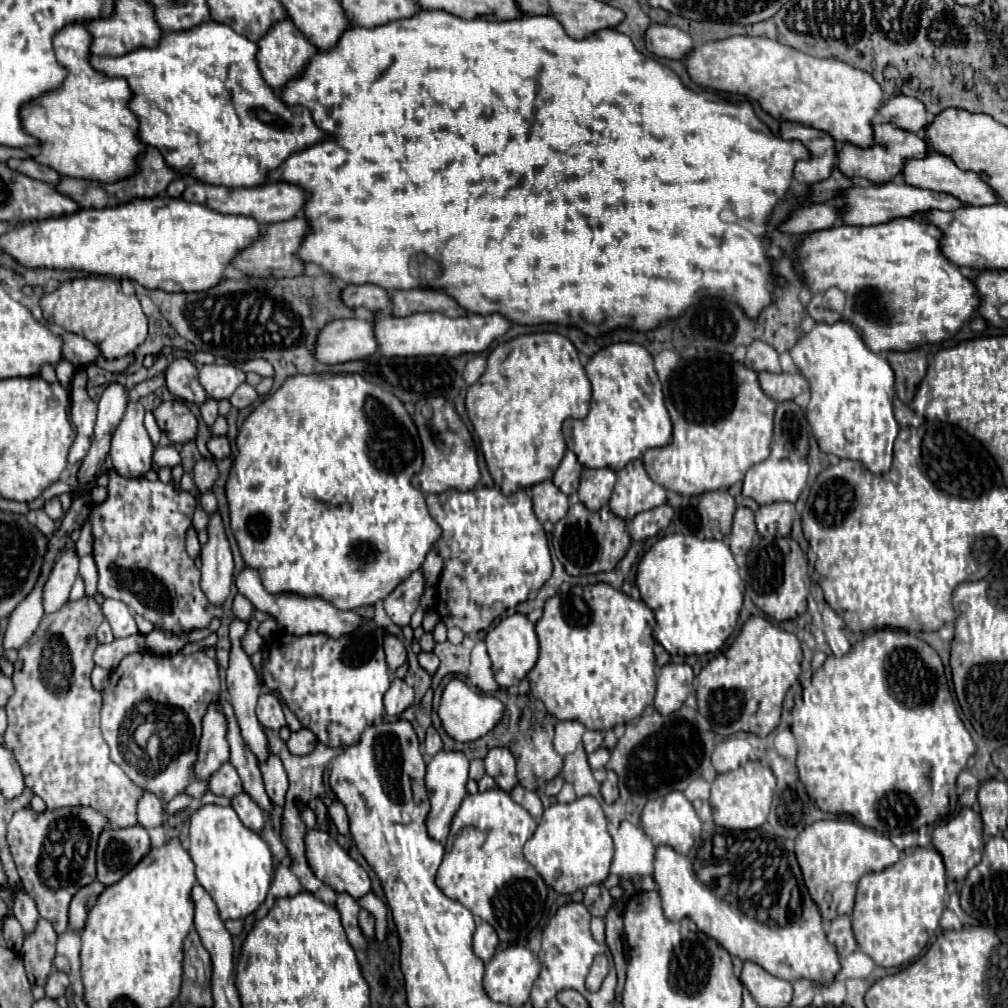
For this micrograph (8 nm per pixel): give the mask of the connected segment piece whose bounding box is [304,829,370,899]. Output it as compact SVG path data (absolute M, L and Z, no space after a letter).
M308 829L304 843L310 869L334 891L346 891L354 899L370 891L368 873L326 831Z

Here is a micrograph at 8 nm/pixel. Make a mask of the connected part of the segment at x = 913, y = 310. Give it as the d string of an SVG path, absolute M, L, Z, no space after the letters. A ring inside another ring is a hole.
M894 219L892 223L884 223L884 225L876 225L876 227L840 225L840 227L832 227L832 229L828 229L828 231L810 233L810 235L804 239L802 247L800 247L800 261L802 261L802 267L804 267L804 279L806 279L808 287L810 287L812 293L814 293L810 305L806 307L808 313L810 313L810 317L812 317L814 321L818 321L818 323L836 323L836 321L840 321L840 319L852 323L852 327L856 327L856 331L860 331L860 337L864 339L864 343L866 343L872 351L876 351L876 353L880 353L880 351L912 351L912 349L916 349L916 347L920 347L920 345L926 345L926 343L942 343L942 341L952 339L952 337L972 319L972 315L978 311L982 299L980 299L980 293L978 293L974 281L968 279L966 275L962 275L960 267L956 267L954 263L950 263L950 261L944 257L944 253L942 253L942 249L940 249L940 239L942 239L942 231L940 231L936 225L932 225L930 221L924 221L924 219ZM830 287L838 287L838 289L846 295L846 305L844 305L844 311L842 311L842 313L834 313L834 311L822 307L822 295L824 295L824 291L830 289Z

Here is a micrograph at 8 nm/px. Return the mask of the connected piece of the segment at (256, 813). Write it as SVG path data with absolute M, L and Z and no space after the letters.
M246 793L236 795L232 799L232 807L240 815L240 819L244 819L246 827L252 827L252 831L256 831L256 833L262 831L262 827L264 827L264 813Z

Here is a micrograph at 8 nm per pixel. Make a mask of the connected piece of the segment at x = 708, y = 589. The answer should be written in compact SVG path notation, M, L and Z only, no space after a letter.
M672 533L658 539L652 549L642 557L636 571L636 585L642 601L654 611L656 627L654 639L670 655L702 655L720 651L728 637L734 633L738 613L742 607L742 578L738 573L734 555L724 541L696 539L694 535Z

